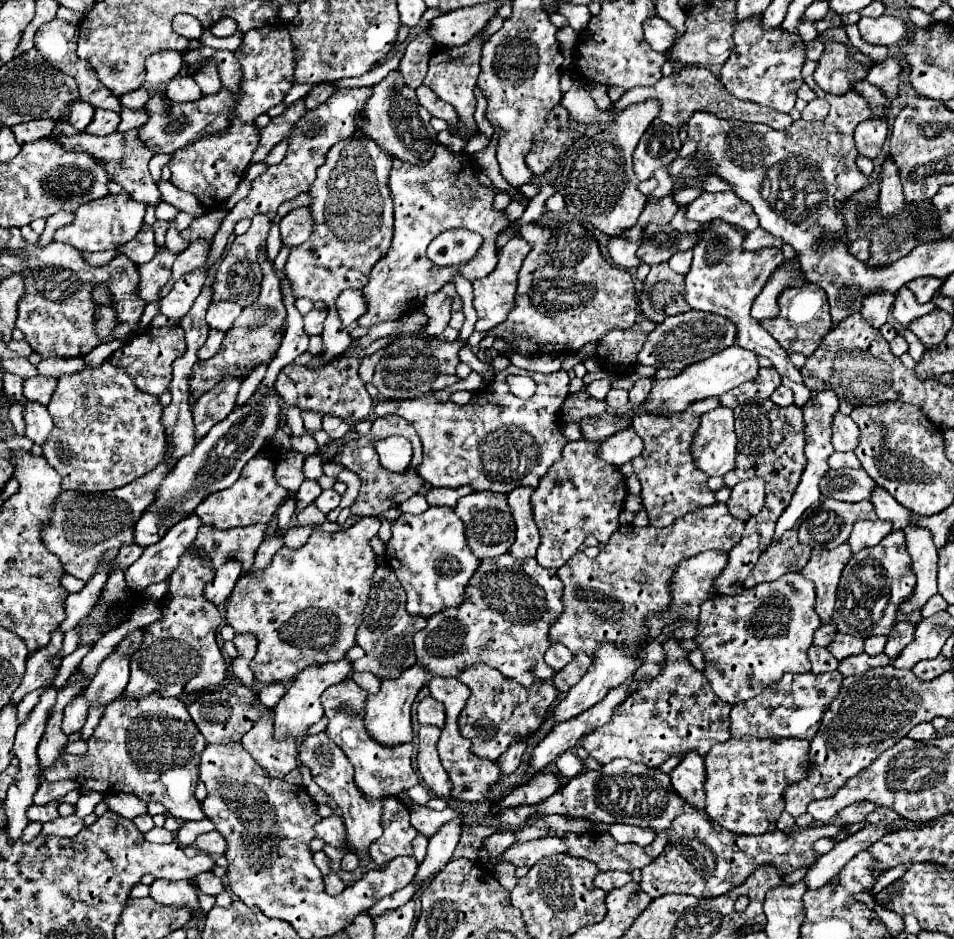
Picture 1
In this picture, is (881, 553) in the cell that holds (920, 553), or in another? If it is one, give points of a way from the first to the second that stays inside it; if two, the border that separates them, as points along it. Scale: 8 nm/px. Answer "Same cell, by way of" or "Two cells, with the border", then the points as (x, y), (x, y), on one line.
Two cells, with the border (895, 623), (900, 604), (907, 600), (907, 597), (910, 596), (911, 591), (914, 591), (917, 584), (916, 570), (911, 565), (904, 531)

